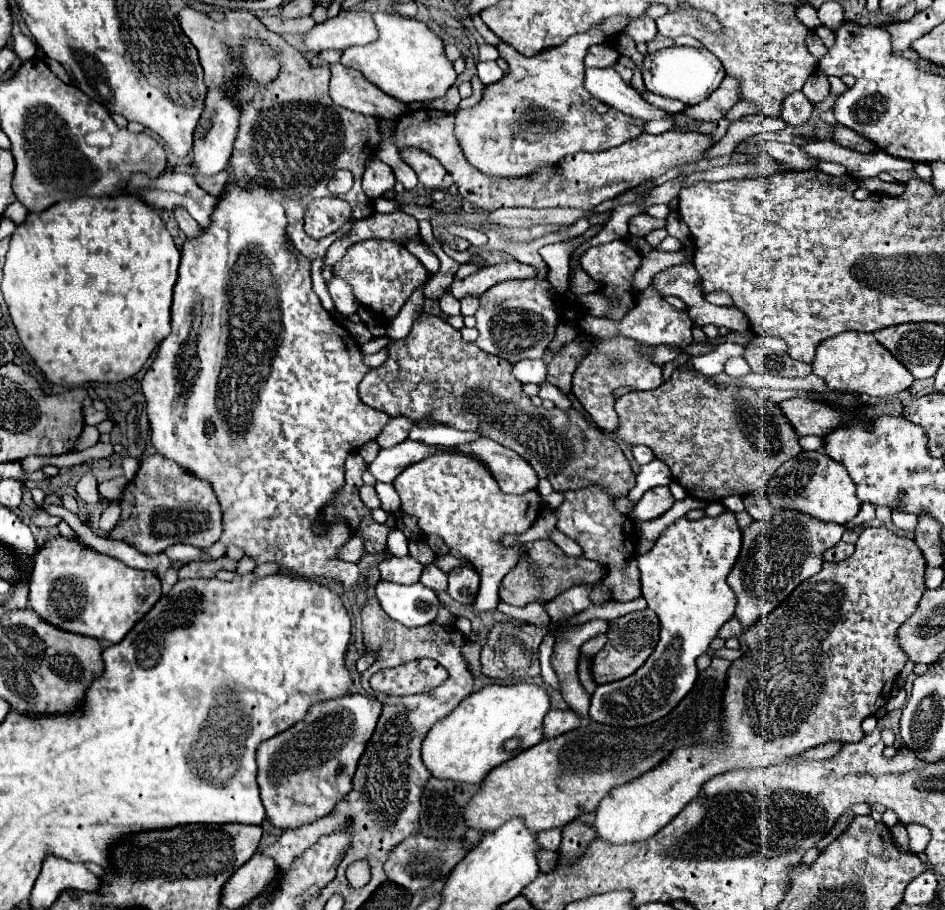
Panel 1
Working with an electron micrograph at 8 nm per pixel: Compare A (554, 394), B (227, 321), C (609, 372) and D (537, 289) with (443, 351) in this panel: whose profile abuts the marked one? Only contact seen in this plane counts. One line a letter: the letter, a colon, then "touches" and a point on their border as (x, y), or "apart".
A: touches (561, 408)
B: touches (365, 402)
C: touches (598, 427)
D: touches (492, 353)

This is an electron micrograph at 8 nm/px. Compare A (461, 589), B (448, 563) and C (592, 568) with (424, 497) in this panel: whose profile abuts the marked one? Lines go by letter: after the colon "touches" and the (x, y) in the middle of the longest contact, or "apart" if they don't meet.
A: touches (479, 580)
B: touches (459, 556)
C: touches (507, 572)

